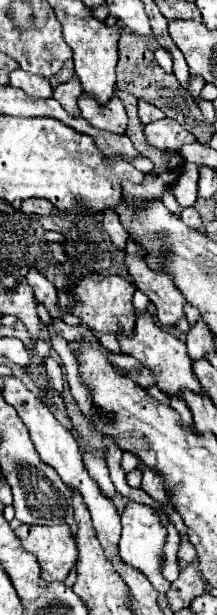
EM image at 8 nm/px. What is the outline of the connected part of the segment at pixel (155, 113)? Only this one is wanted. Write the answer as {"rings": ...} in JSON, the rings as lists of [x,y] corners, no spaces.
{"rings":[[[146,100],[138,102],[138,114],[140,114],[142,124],[150,124],[150,122],[154,122],[154,120],[162,120],[162,118],[164,118],[164,112],[160,112],[156,106],[148,104]]]}

